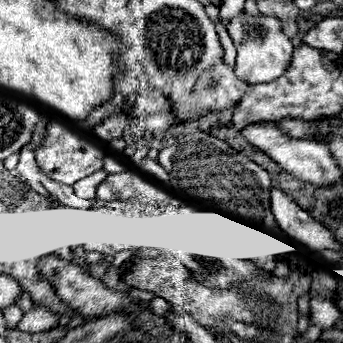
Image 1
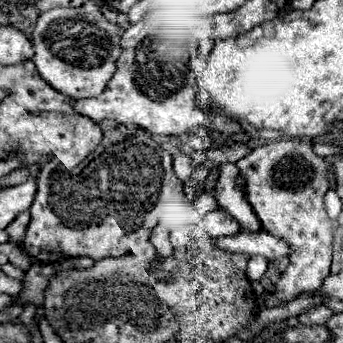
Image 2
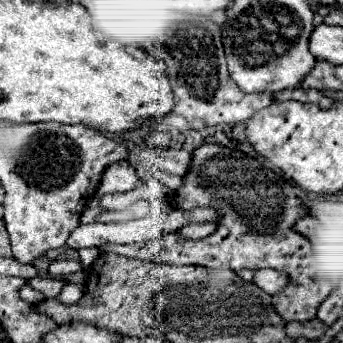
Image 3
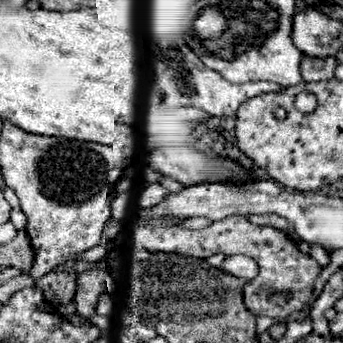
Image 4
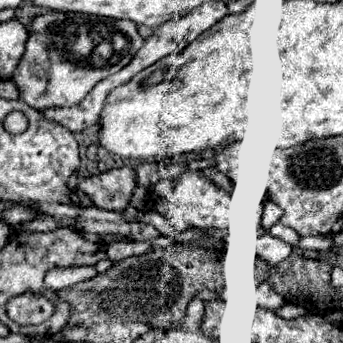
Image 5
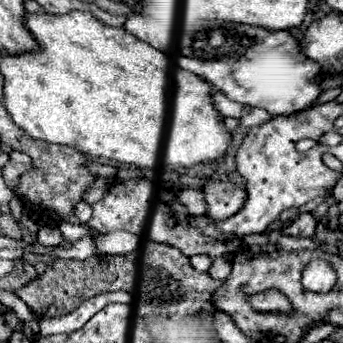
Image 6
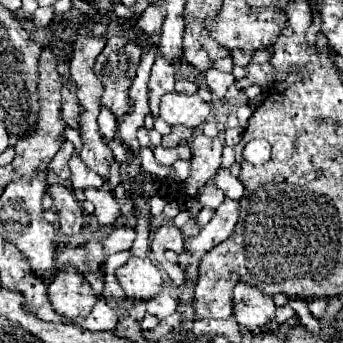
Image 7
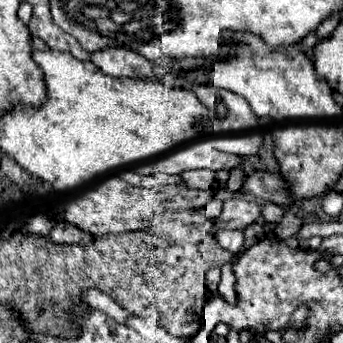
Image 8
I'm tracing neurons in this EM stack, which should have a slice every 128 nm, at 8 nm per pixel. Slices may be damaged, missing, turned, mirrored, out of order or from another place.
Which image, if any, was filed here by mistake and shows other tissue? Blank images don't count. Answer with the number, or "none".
7

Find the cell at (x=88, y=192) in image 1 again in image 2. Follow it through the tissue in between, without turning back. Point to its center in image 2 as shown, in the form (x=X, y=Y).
(x=231, y=200)

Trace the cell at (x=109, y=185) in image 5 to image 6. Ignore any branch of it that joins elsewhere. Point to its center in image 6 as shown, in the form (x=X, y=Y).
(x=223, y=200)

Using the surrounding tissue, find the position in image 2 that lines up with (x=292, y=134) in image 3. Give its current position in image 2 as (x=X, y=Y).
(x=58, y=142)

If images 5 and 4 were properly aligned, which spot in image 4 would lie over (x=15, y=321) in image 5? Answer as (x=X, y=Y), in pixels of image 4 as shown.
(x=287, y=308)

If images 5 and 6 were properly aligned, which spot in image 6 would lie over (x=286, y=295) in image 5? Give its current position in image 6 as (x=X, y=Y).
(x=83, y=298)

